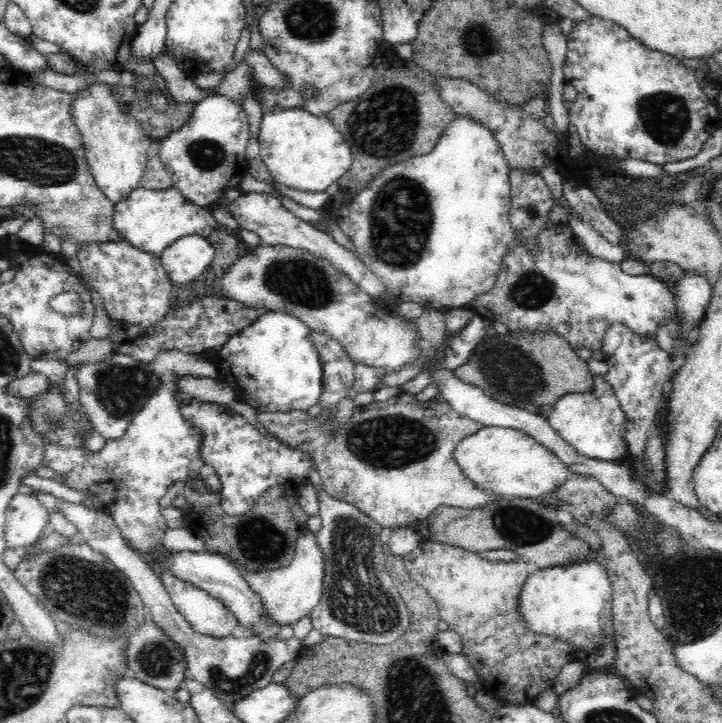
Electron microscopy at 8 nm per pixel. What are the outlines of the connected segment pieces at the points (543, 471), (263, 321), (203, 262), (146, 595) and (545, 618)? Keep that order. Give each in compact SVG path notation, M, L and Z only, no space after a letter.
M484 426L462 438L453 453L461 472L476 488L501 497L537 498L552 494L572 475L551 450L532 436L508 427Z
M263 310L258 320L232 335L216 352L217 379L236 386L241 401L257 412L307 411L323 394L323 363L310 340L311 332L299 318Z
M182 235L161 251L161 263L174 286L198 280L215 256L215 248L203 235Z
M35 490L32 494L43 503L44 508L52 514L61 510L64 516L74 524L82 534L88 546L94 551L102 551L112 560L116 569L122 571L132 587L140 594L143 605L151 610L151 616L159 624L160 631L167 632L174 643L178 643L186 653L186 676L200 682L205 689L210 690L220 701L228 706L234 702L243 701L252 693L264 689L264 686L272 684L272 674L289 660L294 660L302 647L301 641L292 635L289 639L262 639L257 636L236 638L233 635L224 638L214 638L206 634L194 631L184 617L180 615L176 605L170 599L164 584L154 574L149 559L143 557L138 551L127 546L121 530L116 526L114 519L104 511L94 507L68 502L48 492Z
M592 558L592 560L582 560L561 566L546 567L544 569L533 568L529 574L526 584L523 587L518 609L527 626L533 632L539 632L540 635L548 635L552 638L564 639L575 647L576 652L581 647L586 647L593 651L598 649L608 640L616 639L616 630L613 629L613 589L611 579L609 578L607 568L601 560Z

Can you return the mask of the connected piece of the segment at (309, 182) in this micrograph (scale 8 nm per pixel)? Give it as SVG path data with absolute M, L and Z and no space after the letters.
M306 110L263 113L259 135L260 156L274 181L306 192L322 192L342 177L354 161L352 148L342 136L331 119L316 117Z

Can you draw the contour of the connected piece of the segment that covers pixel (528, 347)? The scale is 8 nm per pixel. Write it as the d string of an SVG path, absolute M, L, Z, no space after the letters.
M509 331L506 335L486 336L481 341L480 346L476 346L476 350L469 356L469 361L455 368L453 373L466 384L480 387L498 402L512 406L517 402L552 406L560 397L570 393L594 392L598 385L598 379L590 373L588 363L576 354L564 337L557 336L556 333L528 334Z

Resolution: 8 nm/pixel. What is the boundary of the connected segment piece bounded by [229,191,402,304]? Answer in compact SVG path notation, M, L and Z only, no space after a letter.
M246 191L242 192L229 205L230 214L236 219L238 229L246 228L250 232L256 232L262 239L262 244L282 244L294 248L302 248L316 255L318 258L329 260L339 271L344 271L352 282L360 286L364 292L378 298L382 293L388 293L391 299L398 304L402 303L398 295L391 294L391 291L384 286L378 277L361 263L350 251L346 251L341 244L338 244L330 234L319 231L308 221L302 221L284 208L280 200L272 193Z

